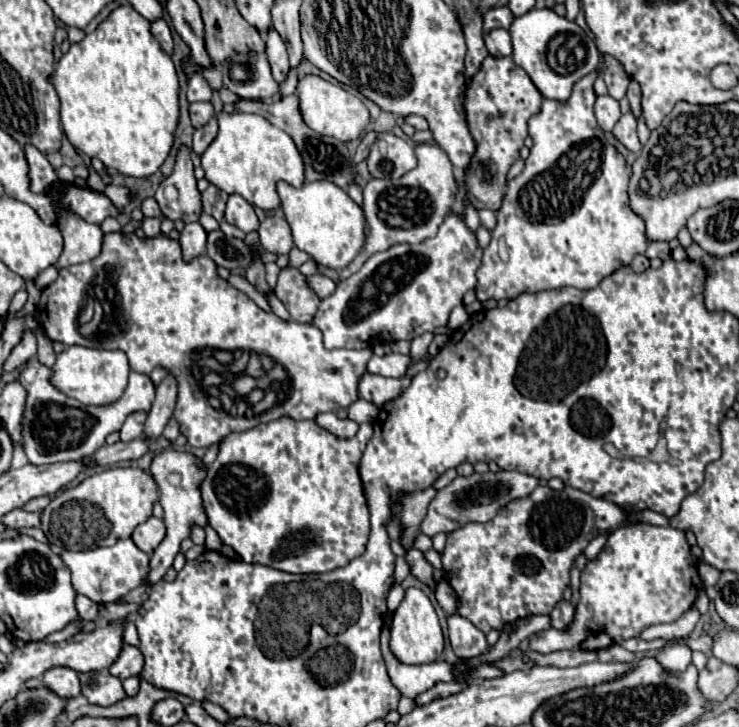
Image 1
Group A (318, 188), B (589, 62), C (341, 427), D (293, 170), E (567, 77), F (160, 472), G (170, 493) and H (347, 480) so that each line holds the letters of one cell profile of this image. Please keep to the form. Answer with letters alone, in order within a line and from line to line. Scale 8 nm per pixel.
A
B E
C
D
F G
H

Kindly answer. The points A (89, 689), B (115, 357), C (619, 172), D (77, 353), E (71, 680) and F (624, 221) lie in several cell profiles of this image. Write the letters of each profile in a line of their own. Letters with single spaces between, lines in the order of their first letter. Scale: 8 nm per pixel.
A
B D
C F
E

